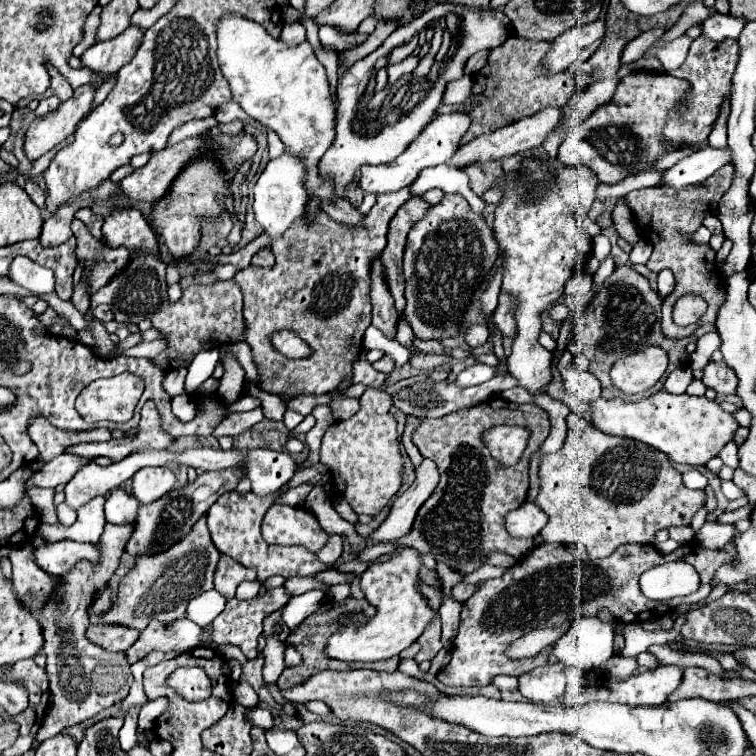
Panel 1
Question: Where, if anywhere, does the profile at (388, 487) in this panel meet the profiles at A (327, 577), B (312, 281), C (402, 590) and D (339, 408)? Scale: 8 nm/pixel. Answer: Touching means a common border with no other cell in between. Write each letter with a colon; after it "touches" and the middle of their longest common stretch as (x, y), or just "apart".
A: apart
B: touches (353, 363)
C: apart
D: touches (352, 414)

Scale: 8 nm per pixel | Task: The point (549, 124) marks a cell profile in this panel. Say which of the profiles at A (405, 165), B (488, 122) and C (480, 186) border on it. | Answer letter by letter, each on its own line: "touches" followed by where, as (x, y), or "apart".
A: touches (454, 154)
B: touches (511, 123)
C: touches (481, 162)

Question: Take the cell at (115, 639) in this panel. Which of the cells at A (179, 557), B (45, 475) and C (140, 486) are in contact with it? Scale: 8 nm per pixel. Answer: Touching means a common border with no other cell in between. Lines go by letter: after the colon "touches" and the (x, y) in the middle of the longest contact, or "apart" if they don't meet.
A: touches (121, 625)
B: apart
C: apart

